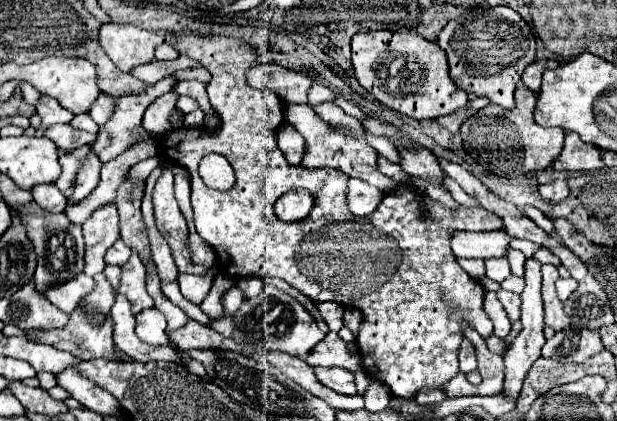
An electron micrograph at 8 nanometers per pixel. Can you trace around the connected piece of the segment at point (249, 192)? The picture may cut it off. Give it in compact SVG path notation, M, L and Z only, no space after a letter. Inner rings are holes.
M107 23L101 27L101 47L105 49L105 53L111 57L111 61L121 69L121 71L131 71L133 67L137 65L143 65L143 63L149 63L153 61L153 51L157 45L161 43L171 43L179 55L187 55L195 61L199 61L209 73L211 73L211 83L207 85L209 87L209 101L213 105L213 109L221 115L221 129L217 129L215 133L213 131L203 131L203 129L187 129L187 127L181 127L181 129L175 129L171 133L165 135L165 143L161 141L161 153L163 153L163 145L165 145L165 155L169 161L175 161L175 163L181 163L189 175L191 175L191 205L193 205L193 213L195 213L195 227L197 227L197 233L201 235L201 239L205 243L209 243L219 261L221 261L221 267L225 273L231 275L231 279L239 279L239 277L249 277L249 275L257 275L261 279L265 277L281 277L285 279L291 287L295 287L297 291L301 291L303 295L307 295L309 299L313 301L335 301L343 307L357 307L361 313L363 313L363 323L361 323L361 333L357 337L357 345L359 345L359 353L361 353L361 361L363 361L363 367L365 371L369 373L369 377L373 375L375 381L381 381L385 385L389 385L391 393L395 397L403 397L403 399L413 399L423 387L433 387L433 389L439 389L443 387L449 379L453 379L457 375L457 353L459 353L459 345L461 341L465 339L463 331L461 331L461 321L469 323L475 327L475 331L485 339L487 335L493 333L493 323L491 319L487 317L487 313L483 311L483 297L485 297L485 289L479 281L471 279L465 269L457 263L457 257L453 255L451 251L451 237L455 231L493 231L493 229L499 229L503 227L503 221L499 215L483 209L481 205L471 205L471 207L463 207L463 205L457 205L457 209L447 209L445 205L433 201L431 197L425 197L417 191L417 187L413 187L411 183L401 183L397 185L396 189L389 194L385 194L380 205L376 211L373 211L371 215L367 217L355 217L351 215L349 207L347 207L347 182L349 176L333 168L315 169L315 171L303 171L301 167L295 167L295 165L289 165L281 153L281 149L277 147L277 141L273 141L273 133L277 133L277 129L283 125L283 107L285 103L279 99L279 95L275 95L273 91L255 91L253 87L247 87L245 83L245 69L251 65L251 63L259 63L263 59L269 57L269 53L273 53L273 49L267 49L267 51L261 51L261 49L255 49L239 39L229 39L229 37L199 37L199 35L193 35L193 33L167 33L167 35L157 35L155 31L147 31L147 29L141 29L141 27L133 27L133 25L115 25L115 23ZM209 153L219 153L219 155L225 155L231 163L231 167L235 169L235 175L237 175L237 183L233 189L229 191L215 191L211 187L207 187L203 183L203 179L199 177L199 171L197 171L197 165L199 165L199 159L209 155ZM301 187L307 189L313 197L315 197L315 207L313 207L313 213L315 215L307 215L307 219L303 221L297 221L297 223L283 223L277 219L273 207L275 207L275 201L285 195L287 191ZM319 263L325 263L327 265L327 271L325 271L325 291L319 291L319 283L315 283L315 279L309 279L309 275L317 275L319 273Z

